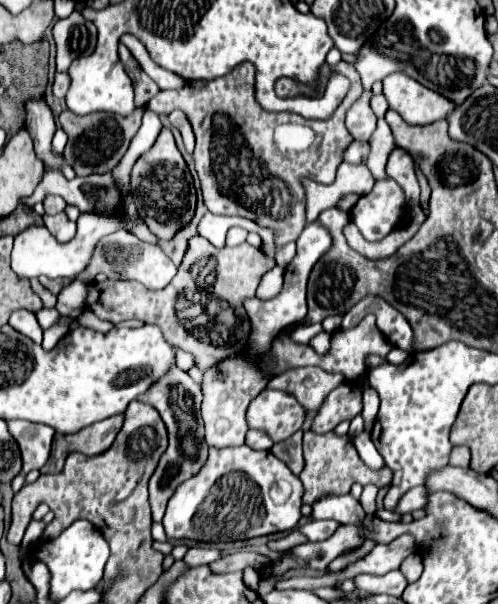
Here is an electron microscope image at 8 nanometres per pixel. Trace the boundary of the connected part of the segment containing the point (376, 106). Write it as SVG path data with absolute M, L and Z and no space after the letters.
M381 94L381 96L373 96L373 100L371 100L371 108L373 108L373 112L375 112L377 118L383 118L385 112L389 110L389 104L387 104L385 96Z

